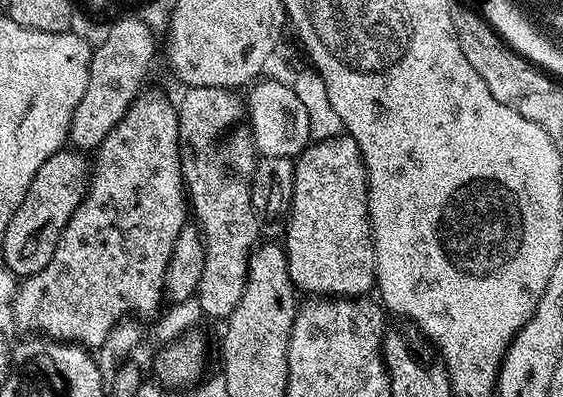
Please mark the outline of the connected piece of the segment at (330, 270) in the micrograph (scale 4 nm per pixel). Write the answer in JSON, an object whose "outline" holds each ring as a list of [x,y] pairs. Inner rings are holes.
{"outline":[[[343,133],[336,137],[311,142],[306,150],[297,157],[294,164],[292,205],[290,206],[290,214],[284,220],[284,226],[286,226],[284,246],[286,248],[286,260],[288,261],[288,273],[299,292],[307,291],[305,294],[310,297],[362,297],[375,290],[376,253],[374,252],[374,234],[370,228],[370,189],[366,185],[366,166],[362,160],[362,154],[351,135]]]}

